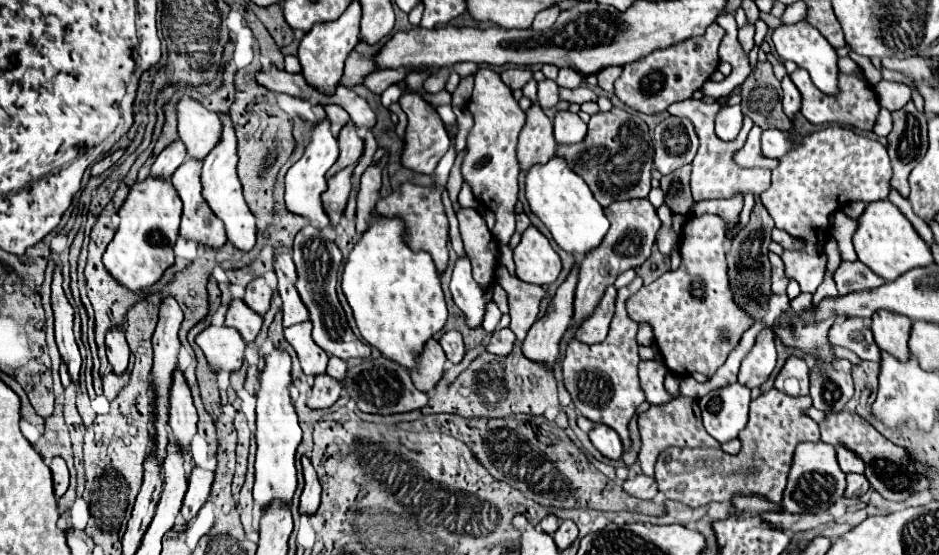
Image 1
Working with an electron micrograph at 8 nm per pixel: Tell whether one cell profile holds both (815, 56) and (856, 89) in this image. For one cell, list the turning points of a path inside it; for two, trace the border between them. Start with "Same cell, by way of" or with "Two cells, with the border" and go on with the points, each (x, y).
Two cells, with the border (797, 68), (805, 69), (810, 74), (812, 83), (822, 93), (829, 96), (839, 93), (841, 79)

